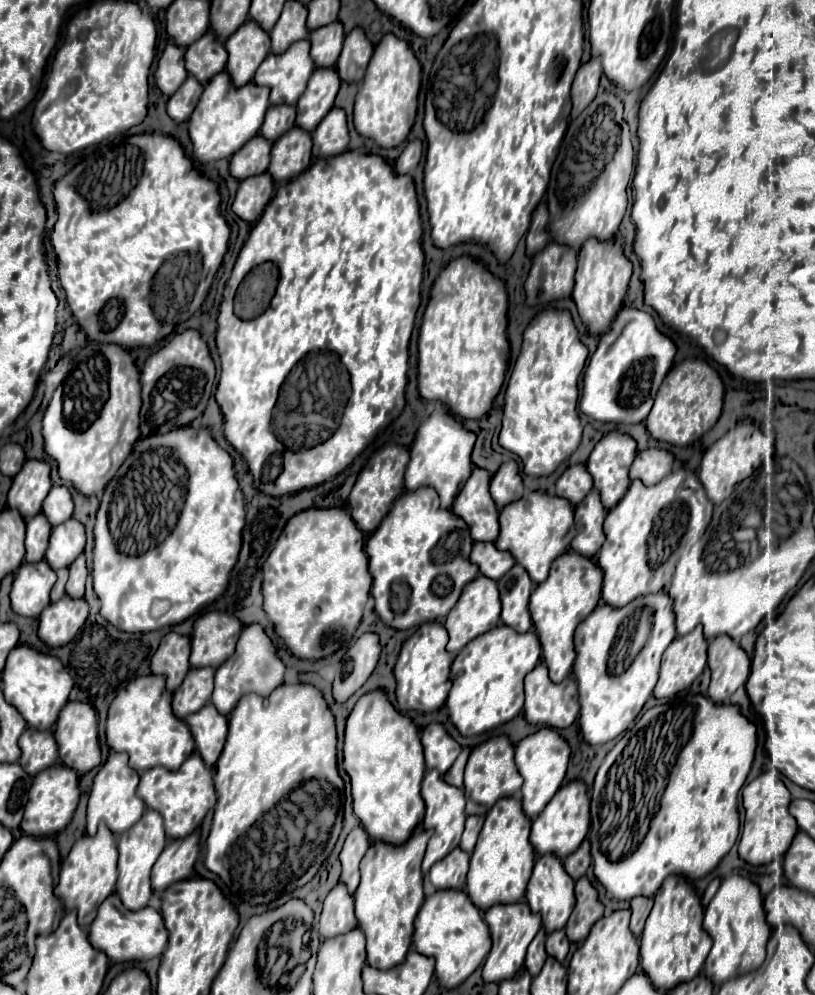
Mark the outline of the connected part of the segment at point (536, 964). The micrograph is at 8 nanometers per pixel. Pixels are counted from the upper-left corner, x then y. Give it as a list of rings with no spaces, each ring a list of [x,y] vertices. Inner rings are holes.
[[[540,928],[540,932],[534,936],[534,940],[532,940],[532,944],[528,946],[528,952],[526,952],[526,970],[532,976],[536,976],[540,972],[540,968],[544,966],[544,960],[546,960],[544,942],[546,942],[546,932],[544,932],[544,928]]]

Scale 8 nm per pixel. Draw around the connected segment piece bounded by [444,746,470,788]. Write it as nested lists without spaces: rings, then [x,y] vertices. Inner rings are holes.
[[[462,748],[460,756],[456,758],[456,764],[452,764],[452,768],[444,774],[444,780],[452,786],[458,786],[462,788],[462,772],[464,772],[464,766],[466,766],[466,760],[468,760],[468,754],[470,754],[470,748]]]

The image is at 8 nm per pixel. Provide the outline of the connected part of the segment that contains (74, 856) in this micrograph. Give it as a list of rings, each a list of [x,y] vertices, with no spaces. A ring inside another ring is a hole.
[[[100,832],[100,836],[84,834],[80,840],[74,842],[70,854],[62,860],[60,880],[56,886],[56,896],[64,902],[66,908],[74,908],[78,914],[78,924],[88,930],[96,906],[106,900],[114,892],[114,884],[118,878],[118,852],[116,852],[116,838],[112,832]]]

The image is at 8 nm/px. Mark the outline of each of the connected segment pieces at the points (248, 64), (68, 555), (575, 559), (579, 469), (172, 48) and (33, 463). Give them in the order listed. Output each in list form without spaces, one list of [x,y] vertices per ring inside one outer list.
[[[246,20],[228,40],[228,64],[226,70],[234,86],[244,86],[252,80],[256,68],[270,52],[270,38],[268,34],[256,24],[254,20]]]
[[[76,518],[66,520],[64,524],[58,524],[52,528],[48,550],[46,550],[46,562],[52,570],[70,566],[78,554],[84,550],[84,524]]]
[[[572,550],[564,552],[552,562],[552,572],[544,584],[538,584],[532,592],[530,614],[534,622],[534,630],[542,644],[542,660],[550,670],[550,680],[564,680],[574,664],[574,628],[580,620],[584,620],[600,602],[600,586],[602,572],[592,558],[580,556]]]
[[[584,464],[568,466],[556,482],[556,494],[578,504],[592,490],[592,476],[588,474]]]
[[[168,42],[158,60],[158,68],[156,68],[154,76],[156,76],[156,86],[166,96],[172,96],[188,76],[186,68],[184,68],[184,50],[176,48],[176,44]]]
[[[26,460],[24,468],[12,480],[8,506],[18,510],[28,520],[42,510],[42,500],[50,488],[50,464],[46,460]]]

